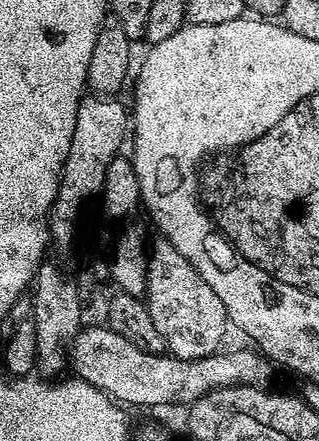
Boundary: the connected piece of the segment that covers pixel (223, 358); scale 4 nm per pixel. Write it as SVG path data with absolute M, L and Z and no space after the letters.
M110 326L84 327L71 341L69 349L69 368L78 379L89 382L100 392L107 393L112 400L123 404L144 404L147 408L159 408L162 404L183 404L190 406L196 400L201 399L218 388L228 388L234 384L254 384L256 386L266 385L267 379L271 376L272 361L258 351L250 352L247 348L239 348L236 352L220 350L196 360L182 360L170 354L159 352L148 352L145 348L133 346L129 338L121 338Z

